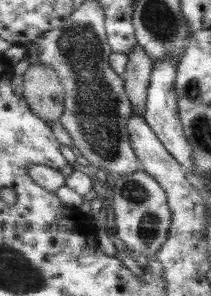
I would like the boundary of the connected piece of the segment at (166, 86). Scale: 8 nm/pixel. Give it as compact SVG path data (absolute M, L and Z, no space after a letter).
M165 57L154 61L153 70L150 76L147 89L147 100L143 112L145 122L162 142L172 157L189 171L195 171L195 159L192 148L185 138L182 122L179 116L178 98L175 92L176 68L179 59Z

